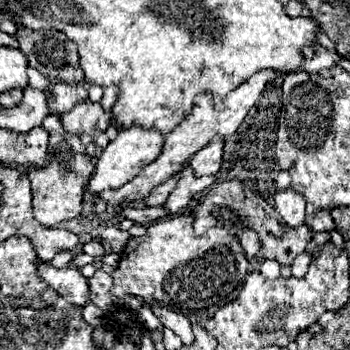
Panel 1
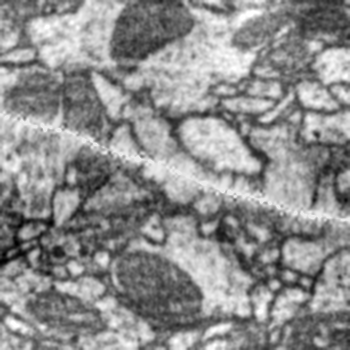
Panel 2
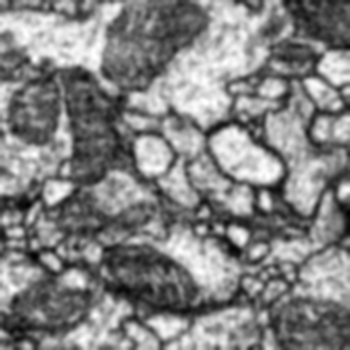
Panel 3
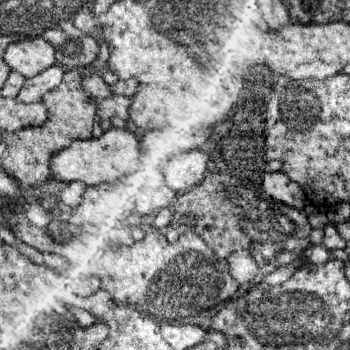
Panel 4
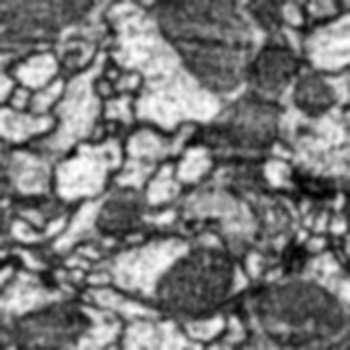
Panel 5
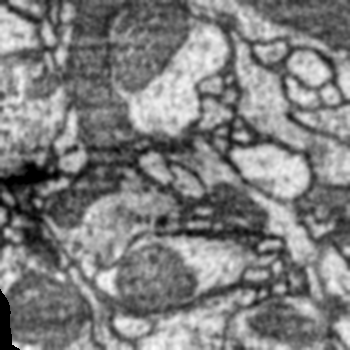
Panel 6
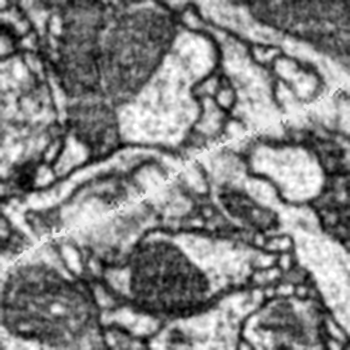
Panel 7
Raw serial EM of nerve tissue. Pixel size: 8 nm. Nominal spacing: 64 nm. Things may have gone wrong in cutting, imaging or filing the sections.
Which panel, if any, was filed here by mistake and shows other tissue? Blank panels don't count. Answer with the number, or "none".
none

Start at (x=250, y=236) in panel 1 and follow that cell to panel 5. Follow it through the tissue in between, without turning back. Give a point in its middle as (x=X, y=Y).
(x=253, y=264)

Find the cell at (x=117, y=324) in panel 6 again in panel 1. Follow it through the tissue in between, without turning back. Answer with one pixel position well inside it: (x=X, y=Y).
(x=179, y=324)

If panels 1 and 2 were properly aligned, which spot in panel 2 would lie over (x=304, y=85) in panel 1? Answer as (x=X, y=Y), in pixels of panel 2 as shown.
(x=42, y=80)

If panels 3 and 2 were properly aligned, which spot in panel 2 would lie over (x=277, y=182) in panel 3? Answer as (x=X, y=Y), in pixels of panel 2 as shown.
(x=267, y=174)

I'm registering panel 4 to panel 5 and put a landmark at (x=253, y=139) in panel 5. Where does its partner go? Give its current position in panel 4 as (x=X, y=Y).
(x=246, y=150)

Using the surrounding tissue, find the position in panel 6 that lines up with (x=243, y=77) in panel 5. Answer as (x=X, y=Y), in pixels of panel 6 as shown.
(x=113, y=73)

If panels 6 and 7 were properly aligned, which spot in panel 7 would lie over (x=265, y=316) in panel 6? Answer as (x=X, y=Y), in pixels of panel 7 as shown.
(x=275, y=315)

